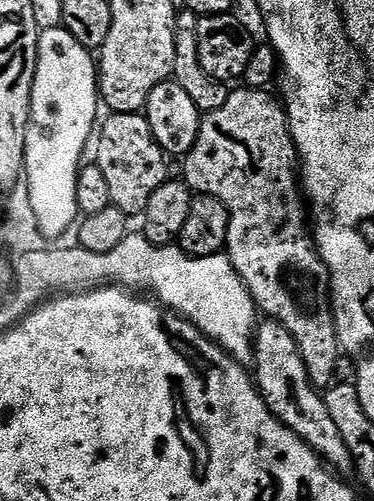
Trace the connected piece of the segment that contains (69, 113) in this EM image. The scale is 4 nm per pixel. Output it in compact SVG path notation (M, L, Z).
M63 27L40 30L38 39L37 67L31 85L31 109L29 123L25 127L25 169L23 177L29 182L30 203L34 209L38 228L46 240L53 241L56 235L72 228L78 220L75 185L77 172L83 166L81 154L85 146L90 146L91 136L95 131L97 103L99 107L99 67L92 52Z

